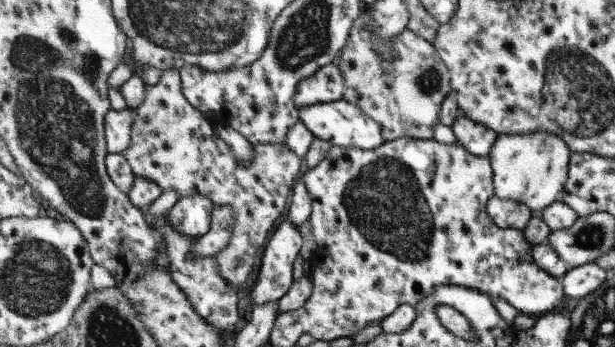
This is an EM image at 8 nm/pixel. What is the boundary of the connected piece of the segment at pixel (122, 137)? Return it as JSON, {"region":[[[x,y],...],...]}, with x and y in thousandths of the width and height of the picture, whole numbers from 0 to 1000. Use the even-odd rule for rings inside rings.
{"region":[[[208,308],[200,320],[180,317],[172,331],[172,406],[176,441],[202,441],[213,415],[215,354],[221,311]]]}

